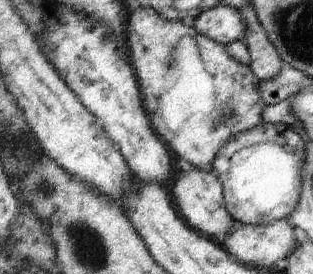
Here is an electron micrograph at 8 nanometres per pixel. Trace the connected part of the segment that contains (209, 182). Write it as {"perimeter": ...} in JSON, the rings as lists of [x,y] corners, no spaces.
{"perimeter":[[[181,165],[174,171],[172,186],[168,190],[175,195],[182,217],[192,229],[204,235],[210,235],[211,239],[220,238],[233,230],[235,219],[227,213],[223,196],[223,187],[213,171],[207,172],[200,168]]]}

